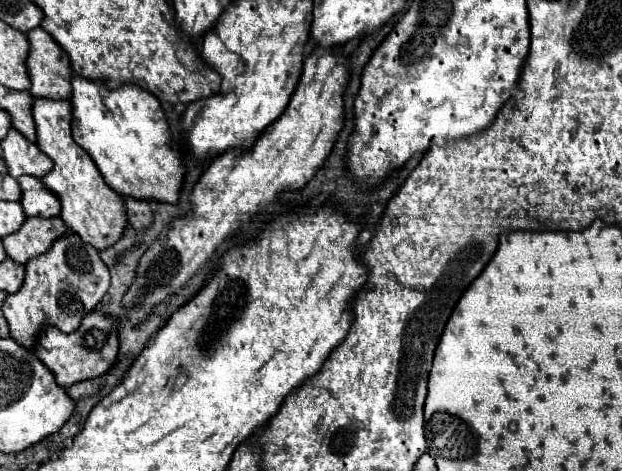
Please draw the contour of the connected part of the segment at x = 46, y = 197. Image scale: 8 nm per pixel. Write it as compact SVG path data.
M20 177L22 187L22 207L28 217L58 217L60 215L60 201L48 187L44 187L42 179L38 177Z

